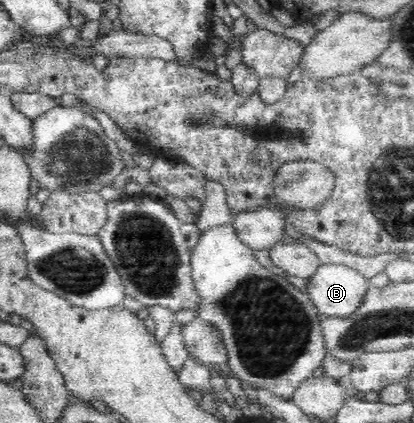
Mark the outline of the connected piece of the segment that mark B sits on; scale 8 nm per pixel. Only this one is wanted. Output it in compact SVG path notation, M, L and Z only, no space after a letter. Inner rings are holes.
M322 263L315 273L307 279L307 294L315 302L315 306L323 317L349 317L355 313L370 288L370 279L359 271L341 263Z

